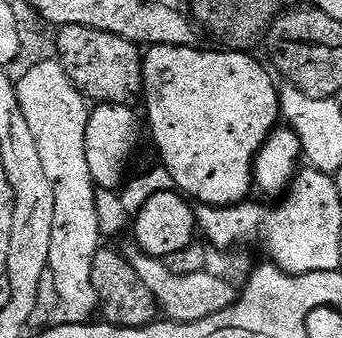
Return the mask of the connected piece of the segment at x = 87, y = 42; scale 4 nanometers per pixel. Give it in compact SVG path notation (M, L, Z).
M67 25L60 28L55 35L56 58L61 68L67 73L67 77L81 90L86 100L94 104L120 103L122 105L133 105L138 102L142 94L145 82L141 65L143 62L143 51L140 46L123 37L115 37L115 33L103 33L99 29L87 29L83 25Z

